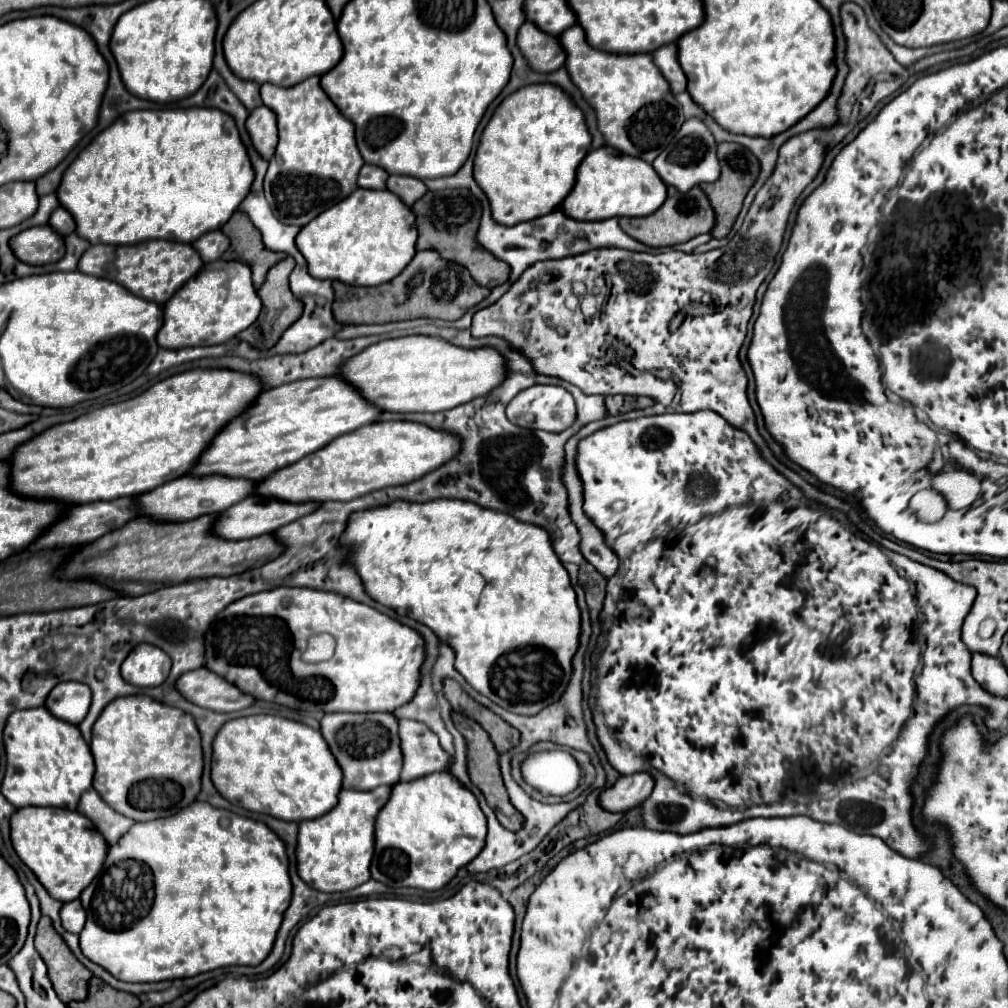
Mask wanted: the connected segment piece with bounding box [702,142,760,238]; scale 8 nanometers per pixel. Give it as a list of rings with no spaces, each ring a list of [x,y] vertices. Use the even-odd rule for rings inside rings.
[[[722,142],[718,144],[718,160],[720,160],[720,180],[712,182],[712,184],[702,184],[702,190],[706,192],[712,208],[714,208],[714,214],[716,214],[716,224],[712,228],[712,238],[724,238],[740,208],[742,208],[742,200],[746,196],[746,192],[750,190],[750,186],[754,184],[758,172],[760,172],[760,162],[758,158],[744,146],[740,144],[734,144],[734,142]]]

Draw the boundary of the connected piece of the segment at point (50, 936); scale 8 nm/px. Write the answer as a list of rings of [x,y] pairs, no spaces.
[[[42,916],[38,922],[36,950],[48,966],[48,976],[58,998],[64,1004],[72,1000],[86,1000],[92,972],[88,972],[88,968],[84,968],[72,952],[68,952],[68,946],[60,940],[60,934],[56,934],[48,916]]]

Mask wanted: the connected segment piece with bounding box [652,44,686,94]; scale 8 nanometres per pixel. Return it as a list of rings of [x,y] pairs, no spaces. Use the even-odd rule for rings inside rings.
[[[666,44],[660,46],[658,50],[652,52],[652,58],[656,60],[656,66],[660,72],[666,76],[670,88],[674,94],[680,94],[686,90],[686,76],[678,64],[678,48],[676,44]]]

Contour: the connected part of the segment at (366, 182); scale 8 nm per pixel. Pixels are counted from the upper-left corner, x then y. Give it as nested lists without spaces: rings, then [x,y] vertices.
[[[364,164],[360,174],[358,174],[358,186],[368,188],[368,190],[384,190],[386,188],[388,174],[372,164]]]

